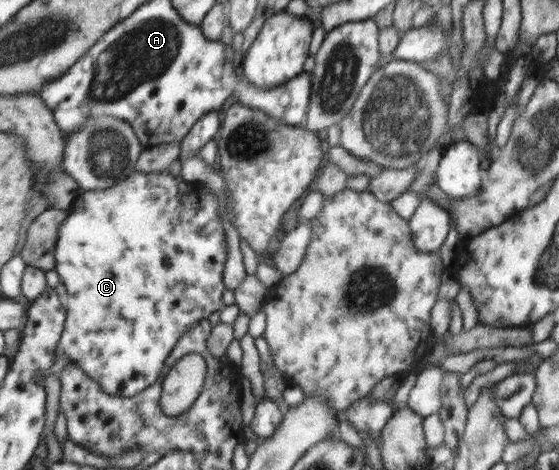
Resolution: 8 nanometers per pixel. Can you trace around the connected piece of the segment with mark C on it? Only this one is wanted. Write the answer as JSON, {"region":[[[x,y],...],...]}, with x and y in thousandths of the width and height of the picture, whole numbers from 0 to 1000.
{"region":[[[247,364],[243,372],[233,372],[229,381],[218,383],[218,389],[211,389],[197,402],[147,406],[138,428],[125,440],[125,457],[111,472],[100,523],[102,562],[98,577],[106,583],[107,600],[120,615],[120,653],[123,660],[114,709],[107,719],[104,740],[100,740],[104,764],[118,755],[127,770],[143,777],[152,794],[157,794],[168,811],[175,811],[186,832],[200,843],[233,847],[254,836],[288,802],[297,766],[309,751],[318,723],[333,711],[333,702],[340,702],[361,677],[379,670],[381,662],[394,664],[404,653],[401,621],[406,611],[401,602],[401,577],[408,540],[411,540],[411,521],[408,521],[401,466],[394,457],[394,432],[365,389],[333,387],[324,372]]]}

